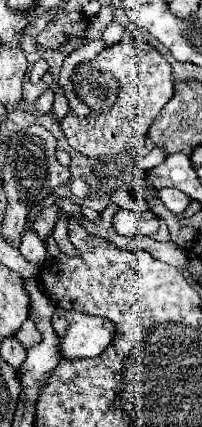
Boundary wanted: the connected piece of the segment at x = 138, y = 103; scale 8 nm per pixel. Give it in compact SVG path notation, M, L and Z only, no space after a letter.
M132 40L116 42L104 48L96 58L80 62L74 68L70 82L82 84L84 80L92 80L92 76L102 76L102 74L110 74L112 80L118 82L120 92L114 104L106 112L100 112L100 114L90 112L82 120L72 110L68 110L68 114L62 118L62 130L68 138L68 144L74 150L94 158L114 156L130 148L142 148L152 122L158 118L158 114L164 110L168 100L174 96L172 66L168 64L166 56L150 44L144 46Z

